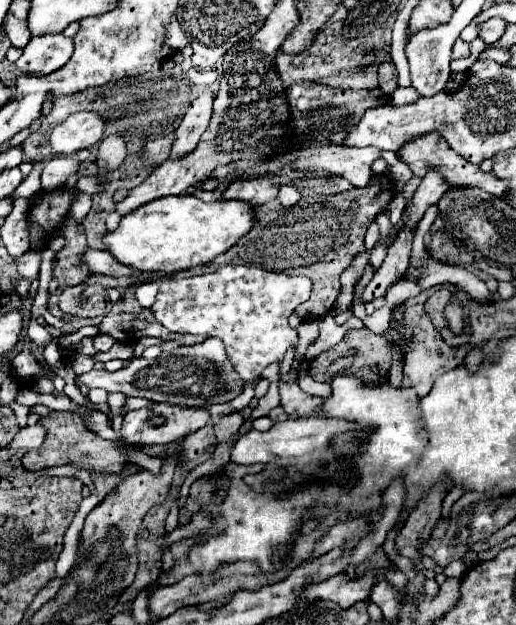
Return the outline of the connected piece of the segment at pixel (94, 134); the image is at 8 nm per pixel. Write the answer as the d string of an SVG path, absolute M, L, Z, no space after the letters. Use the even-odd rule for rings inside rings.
M79 111L53 129L49 145L59 155L73 155L75 151L99 143L103 139L103 131L105 131L105 119L99 113Z

